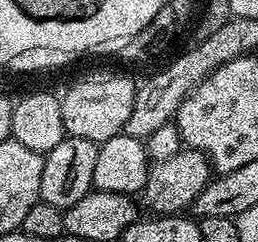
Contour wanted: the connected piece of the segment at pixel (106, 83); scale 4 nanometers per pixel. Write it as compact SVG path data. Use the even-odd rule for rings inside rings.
M111 74L108 78L91 78L88 82L79 82L76 86L69 87L64 94L61 94L61 116L63 117L64 131L72 138L93 140L100 144L113 136L122 134L129 116L133 116L133 100L136 89L137 82L126 78L123 74Z

